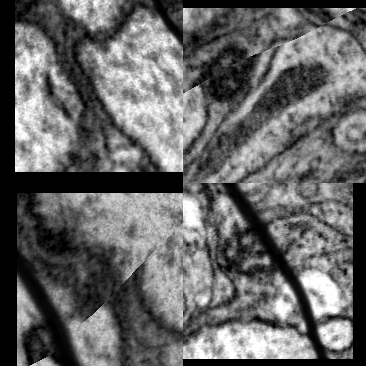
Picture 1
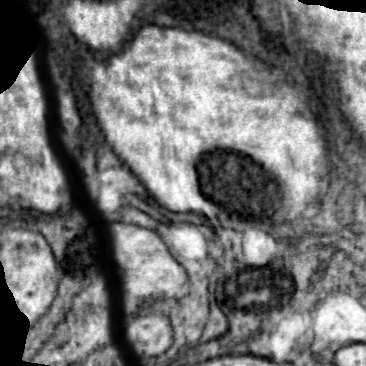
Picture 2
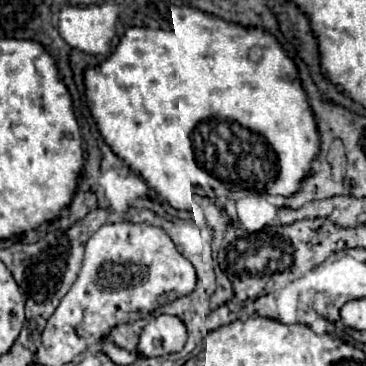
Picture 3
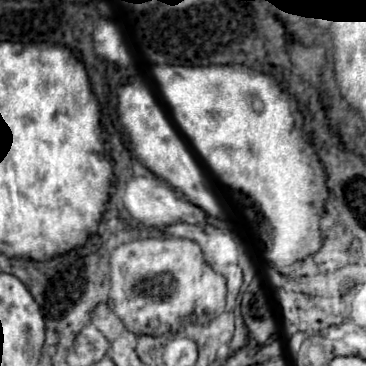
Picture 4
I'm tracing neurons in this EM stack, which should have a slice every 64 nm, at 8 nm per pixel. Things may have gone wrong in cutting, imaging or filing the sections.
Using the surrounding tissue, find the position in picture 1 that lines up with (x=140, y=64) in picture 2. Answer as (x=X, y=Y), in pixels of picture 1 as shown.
(x=136, y=47)

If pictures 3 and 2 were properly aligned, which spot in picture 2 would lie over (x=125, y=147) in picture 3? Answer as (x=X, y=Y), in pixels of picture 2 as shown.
(x=129, y=147)

